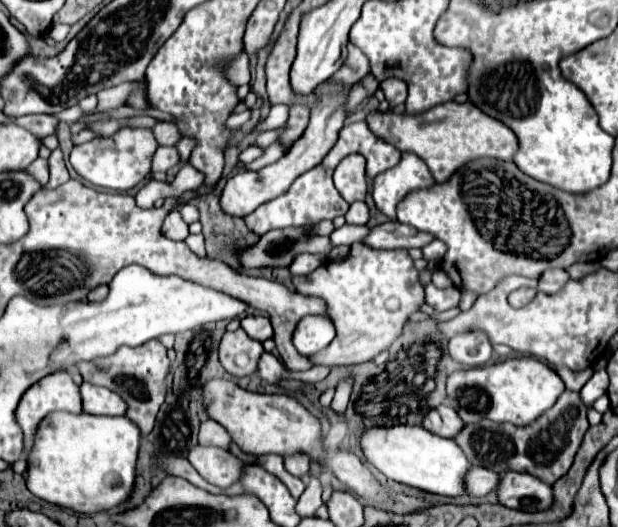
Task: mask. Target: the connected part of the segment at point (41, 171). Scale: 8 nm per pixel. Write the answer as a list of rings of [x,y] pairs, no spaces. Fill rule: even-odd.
[[[35,159],[27,169],[27,173],[31,173],[31,177],[35,177],[41,185],[45,185],[49,181],[49,167],[47,167],[47,161],[45,159]]]

